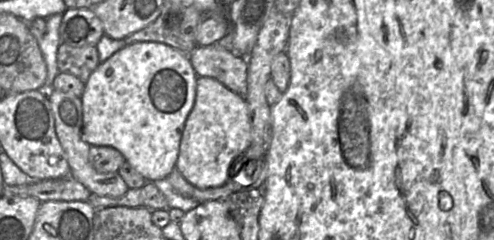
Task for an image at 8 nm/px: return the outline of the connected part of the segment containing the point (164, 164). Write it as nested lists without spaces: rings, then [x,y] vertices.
[[[158,42],[125,44],[100,63],[85,83],[82,140],[91,146],[115,148],[147,182],[166,179],[175,170],[184,124],[195,102],[196,80],[189,56],[180,51]]]

